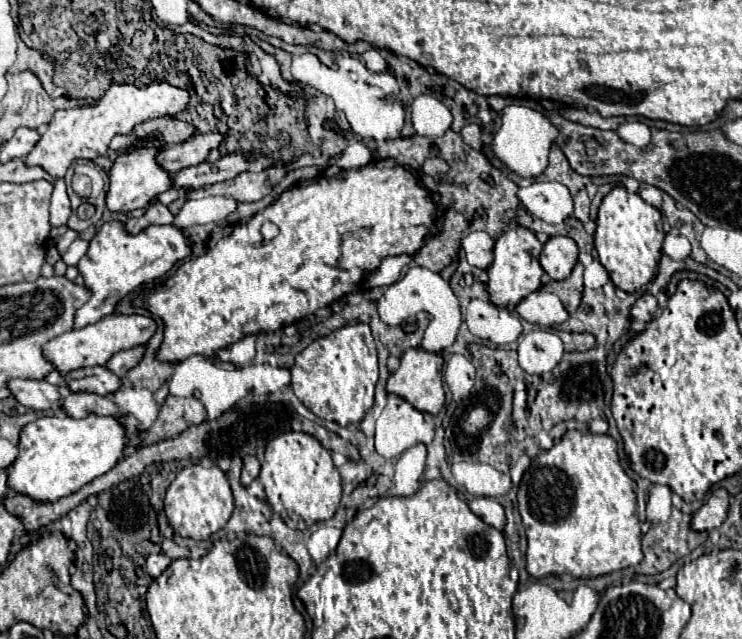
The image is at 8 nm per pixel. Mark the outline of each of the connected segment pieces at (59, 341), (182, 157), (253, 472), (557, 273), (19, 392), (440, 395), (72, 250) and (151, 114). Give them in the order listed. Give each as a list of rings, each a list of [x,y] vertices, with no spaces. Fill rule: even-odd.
[[[111,314],[111,316],[105,316],[103,320],[99,320],[97,324],[85,326],[81,330],[71,330],[71,332],[65,332],[65,334],[53,338],[49,344],[45,344],[43,354],[47,356],[47,360],[51,360],[55,364],[57,370],[65,370],[65,372],[81,368],[81,366],[107,364],[107,360],[111,360],[111,356],[121,350],[145,346],[151,340],[151,336],[155,334],[155,330],[157,330],[157,322],[151,316]]]
[[[209,132],[209,134],[193,134],[185,142],[171,144],[167,150],[163,150],[157,156],[157,162],[169,170],[169,172],[179,172],[181,168],[187,166],[197,166],[207,160],[209,150],[223,146],[227,140],[225,134],[221,132]]]
[[[251,456],[249,462],[243,466],[243,472],[241,472],[241,482],[245,486],[251,484],[251,480],[255,480],[259,476],[259,470],[261,470],[261,462],[257,456]]]
[[[553,236],[543,246],[539,262],[551,280],[565,280],[577,264],[577,244],[567,236]]]
[[[17,378],[17,380],[9,380],[9,388],[13,398],[17,398],[23,406],[31,410],[49,410],[61,398],[59,386],[49,384],[47,380]]]
[[[409,348],[401,356],[401,366],[395,370],[387,380],[387,392],[397,394],[405,398],[411,406],[415,406],[421,412],[437,414],[445,404],[445,390],[443,390],[443,358],[435,352],[427,352],[423,348]]]
[[[77,238],[71,246],[69,246],[69,250],[63,254],[63,260],[65,260],[65,264],[67,266],[73,266],[73,264],[77,264],[85,254],[87,254],[87,248],[89,248],[89,242],[85,242],[85,240],[81,240],[81,238]]]
[[[151,80],[147,86],[137,88],[135,84],[111,84],[103,98],[87,106],[57,110],[49,122],[47,132],[25,158],[31,166],[43,166],[53,178],[63,178],[71,160],[87,158],[95,160],[103,156],[109,148],[109,142],[117,134],[131,134],[133,126],[143,124],[145,120],[175,116],[189,108],[189,92],[177,86],[171,86],[167,80]]]

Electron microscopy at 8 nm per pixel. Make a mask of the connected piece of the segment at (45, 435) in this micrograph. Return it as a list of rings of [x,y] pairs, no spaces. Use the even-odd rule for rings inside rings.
[[[89,414],[81,420],[71,416],[45,416],[23,428],[19,456],[9,468],[7,484],[19,494],[53,502],[107,474],[119,462],[127,444],[127,430],[119,416]]]

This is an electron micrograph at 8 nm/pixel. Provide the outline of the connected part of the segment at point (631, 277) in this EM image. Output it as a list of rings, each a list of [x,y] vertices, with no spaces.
[[[615,186],[601,202],[595,230],[595,250],[599,262],[607,268],[611,282],[623,292],[637,292],[651,282],[661,260],[663,246],[663,216],[647,204],[639,194],[629,194],[625,186]]]

